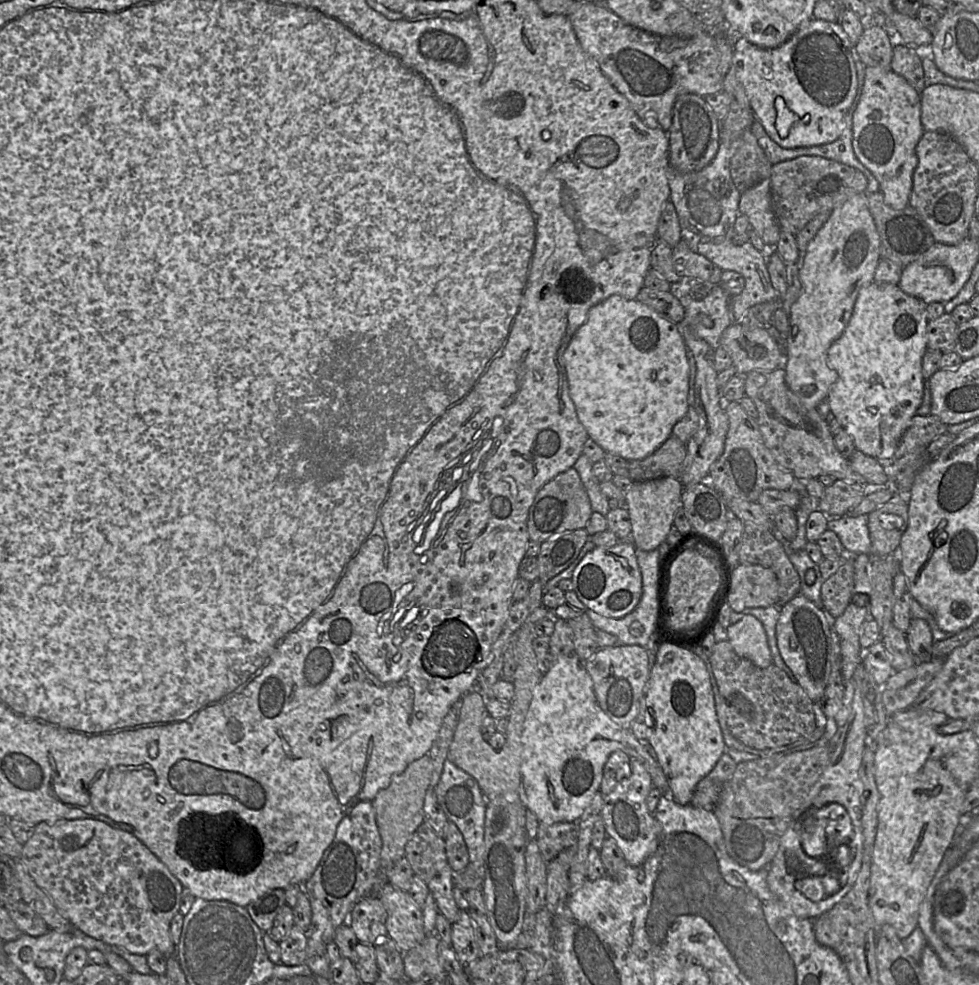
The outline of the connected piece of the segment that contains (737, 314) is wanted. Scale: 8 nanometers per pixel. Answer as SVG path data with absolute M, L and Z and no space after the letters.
M719 140L718 151L713 160L706 167L696 172L681 173L670 165L670 167L668 167L668 182L670 187L669 200L673 202L677 211L681 228L681 239L687 243L693 252L705 256L722 271L735 271L743 276L745 280L743 291L738 295L732 296L730 299L730 310L733 318L734 320L739 320L752 306L775 301L779 298L779 293L772 286L767 268L767 259L762 253L750 242L746 242L742 245L734 245L731 242L731 237L738 234L734 232L734 222L740 214L738 205L742 193L736 188L730 175L730 161L733 155L731 142Z

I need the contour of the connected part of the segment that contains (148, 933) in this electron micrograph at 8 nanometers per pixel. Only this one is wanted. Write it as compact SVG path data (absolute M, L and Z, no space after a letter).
M82 818L42 821L36 824L34 833L29 840L23 844L19 860L25 866L35 883L49 895L58 911L70 921L74 928L82 931L87 936L108 945L124 948L133 954L146 956L151 950L156 949L167 958L175 953L176 945L174 945L171 940L170 924L173 917L179 913L184 886L169 871L167 866L163 864L141 840L131 833L114 828L98 819Z

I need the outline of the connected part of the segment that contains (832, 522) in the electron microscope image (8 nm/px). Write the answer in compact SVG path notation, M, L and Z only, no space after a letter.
M867 515L829 517L827 529L837 534L847 556L871 553Z

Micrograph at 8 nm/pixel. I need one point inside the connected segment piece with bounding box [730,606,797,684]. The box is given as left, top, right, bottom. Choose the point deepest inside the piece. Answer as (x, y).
(768, 616)

